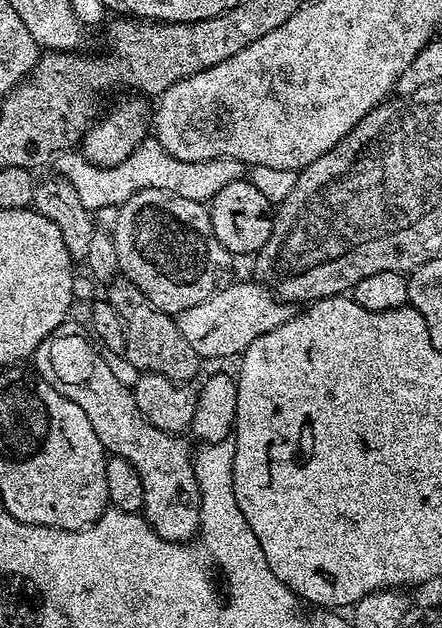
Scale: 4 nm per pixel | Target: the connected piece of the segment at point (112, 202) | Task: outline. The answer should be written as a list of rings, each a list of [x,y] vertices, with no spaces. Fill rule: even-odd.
[[[147,138],[123,162],[102,164],[94,162],[81,150],[70,150],[56,157],[56,171],[73,182],[82,196],[83,204],[92,210],[101,207],[120,209],[126,200],[132,200],[135,194],[143,190],[163,190],[174,192],[176,196],[191,198],[202,202],[212,201],[213,197],[231,182],[246,175],[247,166],[241,160],[219,158],[203,162],[189,162],[175,158],[155,138]]]

